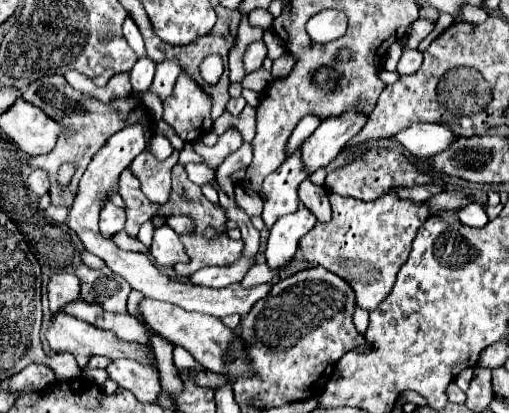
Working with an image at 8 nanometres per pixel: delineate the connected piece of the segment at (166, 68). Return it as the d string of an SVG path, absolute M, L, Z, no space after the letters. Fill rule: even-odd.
M177 57L165 59L163 63L157 65L155 79L153 79L151 87L149 87L149 93L157 95L161 101L165 101L167 97L171 97L179 73L181 73L181 63L179 63L179 59L177 59Z

